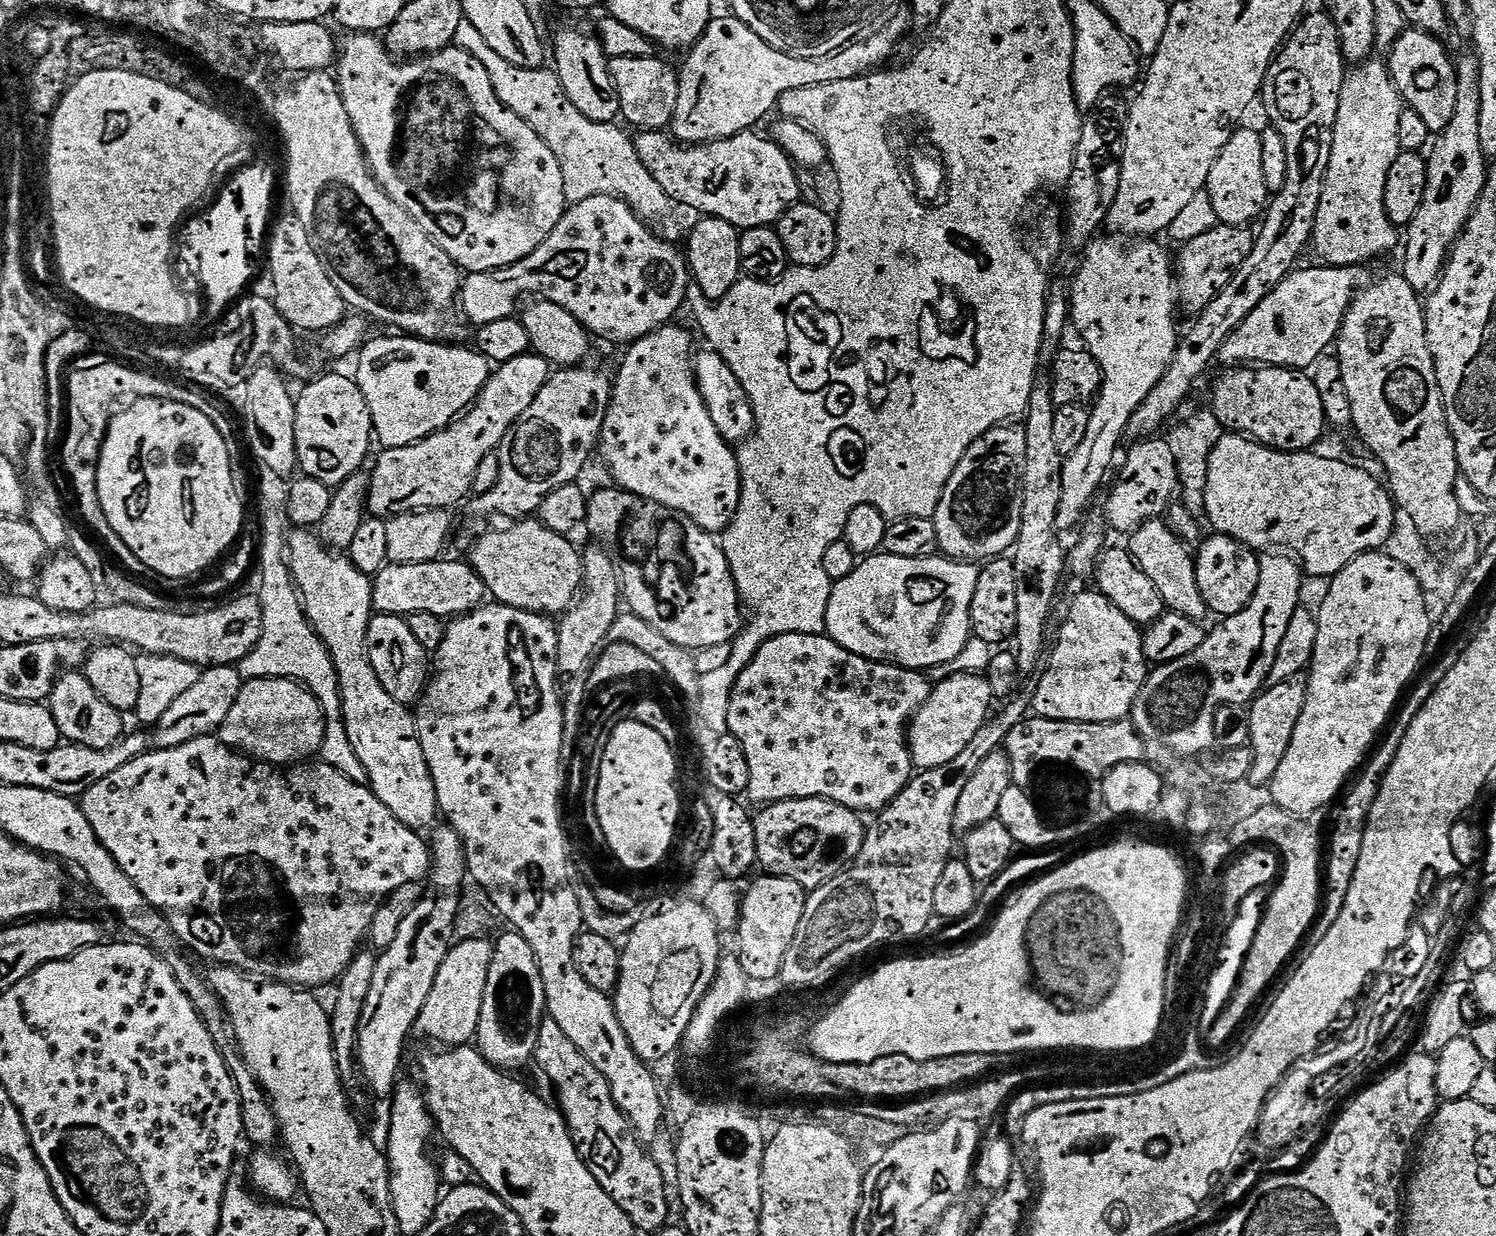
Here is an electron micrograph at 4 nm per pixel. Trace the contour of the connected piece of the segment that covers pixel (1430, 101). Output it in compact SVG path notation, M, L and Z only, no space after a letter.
M1406 30L1390 49L1392 60L1387 61L1388 71L1407 107L1412 108L1426 122L1429 133L1439 134L1454 118L1458 106L1458 82L1453 57L1448 57L1443 39L1431 36L1429 32Z

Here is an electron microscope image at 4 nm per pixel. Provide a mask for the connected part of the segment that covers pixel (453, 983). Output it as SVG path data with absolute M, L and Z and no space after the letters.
M461 940L453 943L452 949L442 962L442 970L438 970L438 978L434 978L434 990L430 990L430 998L426 998L426 1006L422 1006L422 1014L418 1014L415 1031L421 1032L428 1040L437 1040L440 1046L468 1046L475 1041L478 1022L482 1018L482 1006L486 994L486 978L490 978L492 965L493 941Z

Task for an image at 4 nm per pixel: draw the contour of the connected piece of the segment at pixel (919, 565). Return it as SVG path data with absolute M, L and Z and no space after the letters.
M873 554L857 563L854 574L831 585L826 606L826 634L835 644L850 650L850 654L896 664L899 668L927 670L954 662L954 658L962 654L962 646L973 637L970 602L974 602L979 573L975 563L950 560L943 554L922 558Z

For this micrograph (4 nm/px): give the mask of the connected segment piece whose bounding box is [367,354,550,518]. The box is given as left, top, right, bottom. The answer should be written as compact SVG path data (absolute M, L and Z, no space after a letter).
M525 354L510 362L499 365L489 375L486 386L478 394L471 408L463 416L447 424L442 430L430 434L425 440L414 442L401 448L384 448L376 460L376 469L371 469L368 481L367 511L376 518L402 516L406 512L426 512L429 510L452 510L452 507L472 492L474 474L486 454L496 452L506 434L516 425L518 418L530 410L530 402L538 398L538 390L546 386L550 375L550 365L539 354Z

